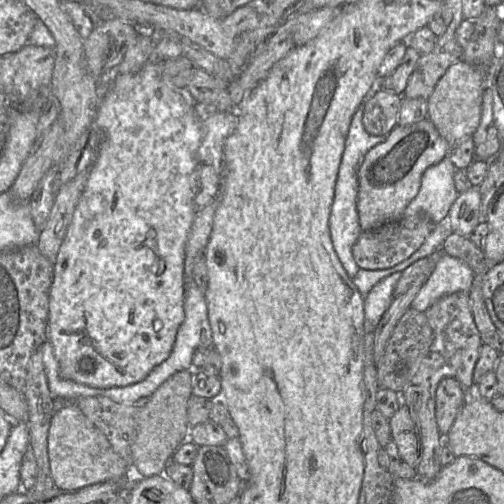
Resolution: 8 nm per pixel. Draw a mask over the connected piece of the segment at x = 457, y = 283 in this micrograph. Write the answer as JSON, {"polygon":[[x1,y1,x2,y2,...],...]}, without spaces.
{"polygon":[[442,253,427,282,413,299,410,308,425,312,442,297,470,292,474,273,467,263]]}

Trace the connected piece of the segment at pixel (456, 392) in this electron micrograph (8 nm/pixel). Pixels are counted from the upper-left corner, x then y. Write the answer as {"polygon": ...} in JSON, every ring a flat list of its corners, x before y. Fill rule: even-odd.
{"polygon":[[444,378,436,390,436,421,439,431,447,435,466,402,466,393,455,378]]}

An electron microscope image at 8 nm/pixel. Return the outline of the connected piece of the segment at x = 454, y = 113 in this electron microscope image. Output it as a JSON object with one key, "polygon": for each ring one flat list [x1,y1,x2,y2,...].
{"polygon":[[459,60,447,69,436,84,428,98,428,119,449,144,464,136,472,136,477,130,481,120,483,92,490,87,493,75,494,62,488,67,480,67]]}

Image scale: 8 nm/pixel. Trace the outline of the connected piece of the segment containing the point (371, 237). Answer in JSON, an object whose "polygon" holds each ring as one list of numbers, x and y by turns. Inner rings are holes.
{"polygon":[[417,213,409,217,402,217,397,221,370,231,361,231,361,234,352,247,352,254,357,265,366,270,382,270,394,267,408,259,416,252,434,228,429,217,423,213]]}

